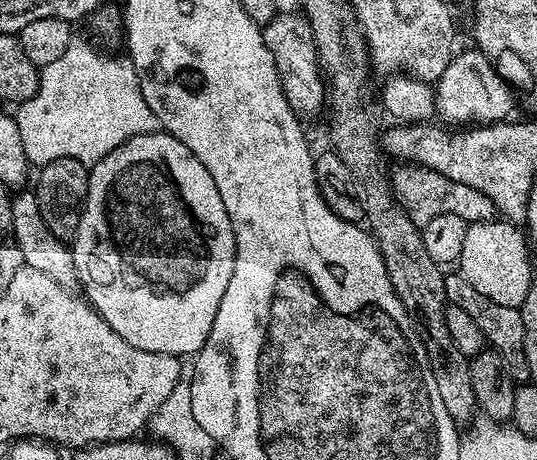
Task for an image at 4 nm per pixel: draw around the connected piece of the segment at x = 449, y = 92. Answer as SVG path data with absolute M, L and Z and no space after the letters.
M470 49L454 54L453 60L443 69L435 84L436 114L442 115L449 125L488 125L510 118L515 92L505 78L491 65L491 61L479 50Z

